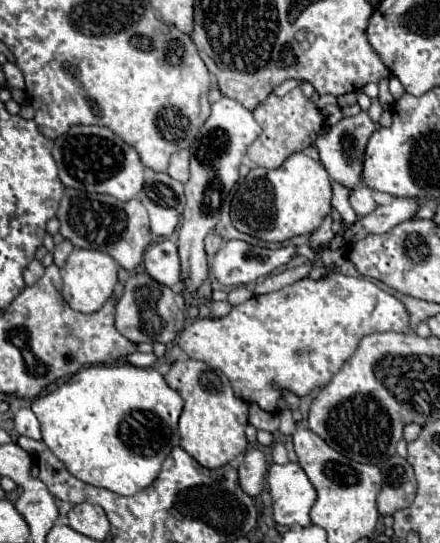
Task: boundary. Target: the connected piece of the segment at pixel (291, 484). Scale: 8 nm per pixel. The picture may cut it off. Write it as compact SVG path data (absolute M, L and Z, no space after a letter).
M298 463L272 465L268 469L268 485L274 503L274 521L286 527L310 525L310 509L316 501L316 489Z

